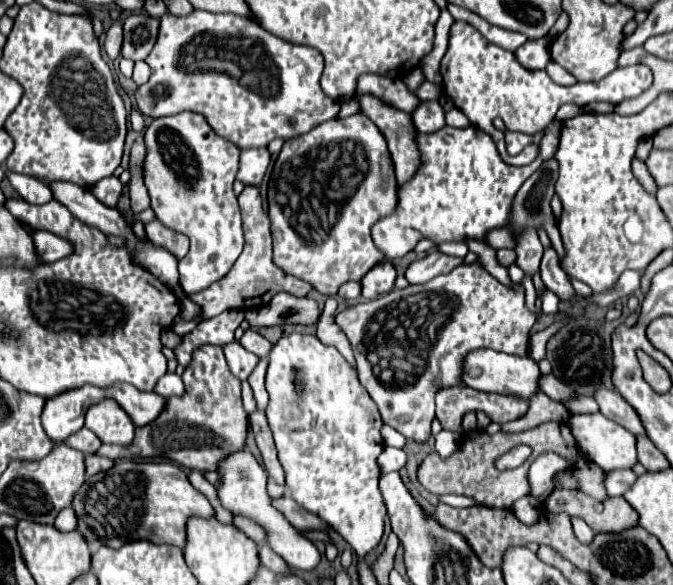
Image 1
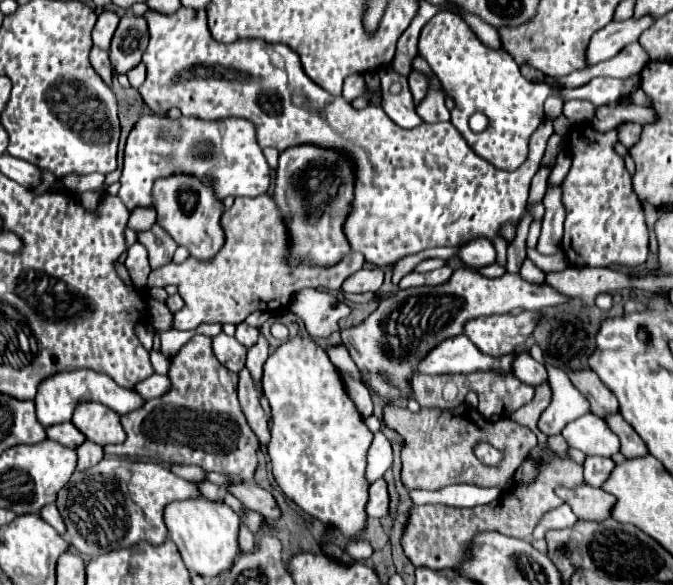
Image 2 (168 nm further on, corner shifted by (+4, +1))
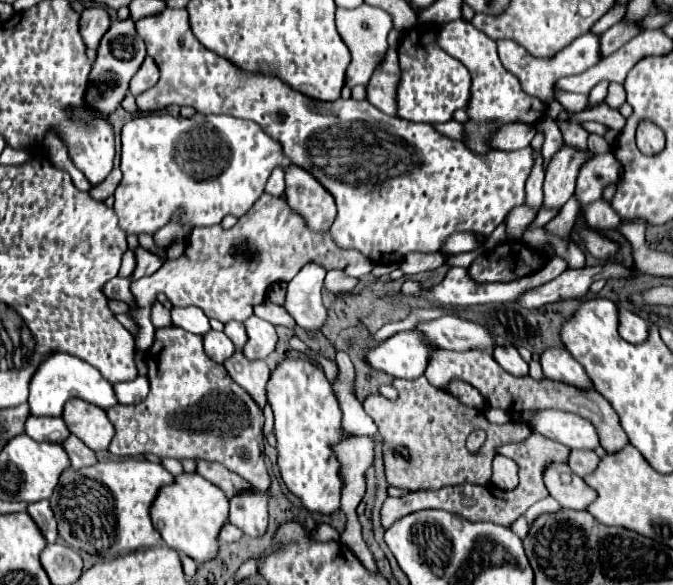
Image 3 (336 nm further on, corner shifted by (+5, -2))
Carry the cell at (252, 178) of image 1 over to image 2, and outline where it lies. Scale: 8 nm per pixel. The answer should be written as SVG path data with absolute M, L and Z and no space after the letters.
M146 114L132 128L124 168L120 176L118 198L128 210L136 206L152 206L152 184L160 176L170 176L170 172L200 174L200 178L214 180L214 192L218 198L226 196L260 196L270 186L270 168L256 142L254 124L248 120L222 120L222 122L202 122L198 118L178 118L170 120L166 116Z

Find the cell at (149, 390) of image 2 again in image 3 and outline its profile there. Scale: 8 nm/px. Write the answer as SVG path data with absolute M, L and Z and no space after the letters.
M137 377L133 381L115 383L113 389L115 389L115 397L119 403L133 405L133 403L141 403L147 397L149 381L147 381L147 377Z

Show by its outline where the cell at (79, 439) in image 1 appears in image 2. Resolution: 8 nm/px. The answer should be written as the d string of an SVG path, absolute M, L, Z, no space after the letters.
M64 422L64 424L58 424L58 426L46 428L46 432L48 432L50 440L56 440L66 448L78 448L86 440L86 436L72 422L68 422L68 424Z

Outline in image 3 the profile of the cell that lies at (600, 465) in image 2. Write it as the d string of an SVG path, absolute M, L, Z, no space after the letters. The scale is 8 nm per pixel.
M571 449L567 465L571 467L571 471L575 475L585 477L585 475L589 475L597 467L597 461L599 461L599 457L593 451L587 451L587 449L581 449L581 451L579 449Z

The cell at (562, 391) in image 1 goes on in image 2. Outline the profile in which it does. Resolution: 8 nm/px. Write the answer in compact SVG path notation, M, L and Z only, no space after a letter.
M518 354L516 362L514 362L514 374L518 380L522 380L528 386L540 386L544 382L548 382L548 372L546 366L536 362L530 354Z

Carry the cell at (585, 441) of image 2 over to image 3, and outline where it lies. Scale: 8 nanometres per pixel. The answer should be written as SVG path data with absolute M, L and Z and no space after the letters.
M539 409L527 423L535 433L559 441L569 449L595 449L599 445L599 437L591 421L567 411Z

